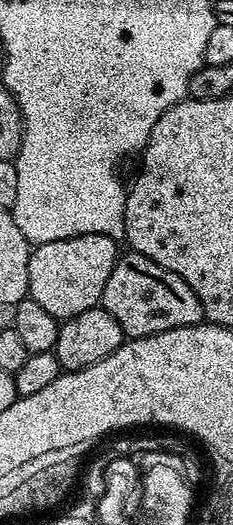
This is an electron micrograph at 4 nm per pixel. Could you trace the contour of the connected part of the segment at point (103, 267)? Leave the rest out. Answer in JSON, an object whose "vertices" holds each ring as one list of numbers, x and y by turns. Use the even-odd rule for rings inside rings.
{"vertices":[[85,234,61,242,38,245,29,258,29,296,62,322,90,308,100,307,105,282,121,255,120,245,105,234]]}

